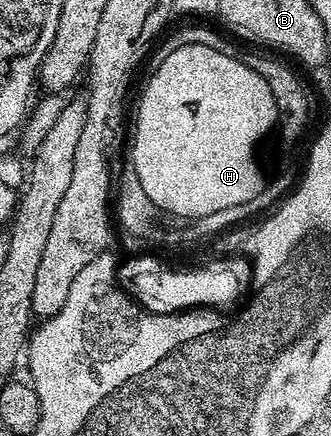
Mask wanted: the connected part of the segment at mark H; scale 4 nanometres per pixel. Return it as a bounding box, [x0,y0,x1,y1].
[130,44,277,218]

